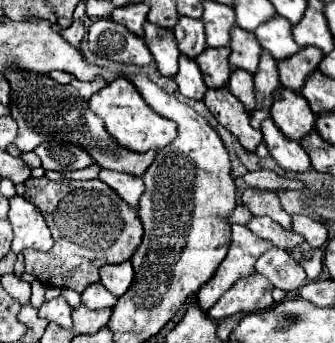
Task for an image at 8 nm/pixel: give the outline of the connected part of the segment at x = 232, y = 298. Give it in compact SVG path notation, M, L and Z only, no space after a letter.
M254 273L252 277L238 281L228 293L224 293L224 297L220 297L220 301L208 311L208 315L220 321L238 313L268 309L274 305L270 293L272 293L272 285L268 285L268 279Z

